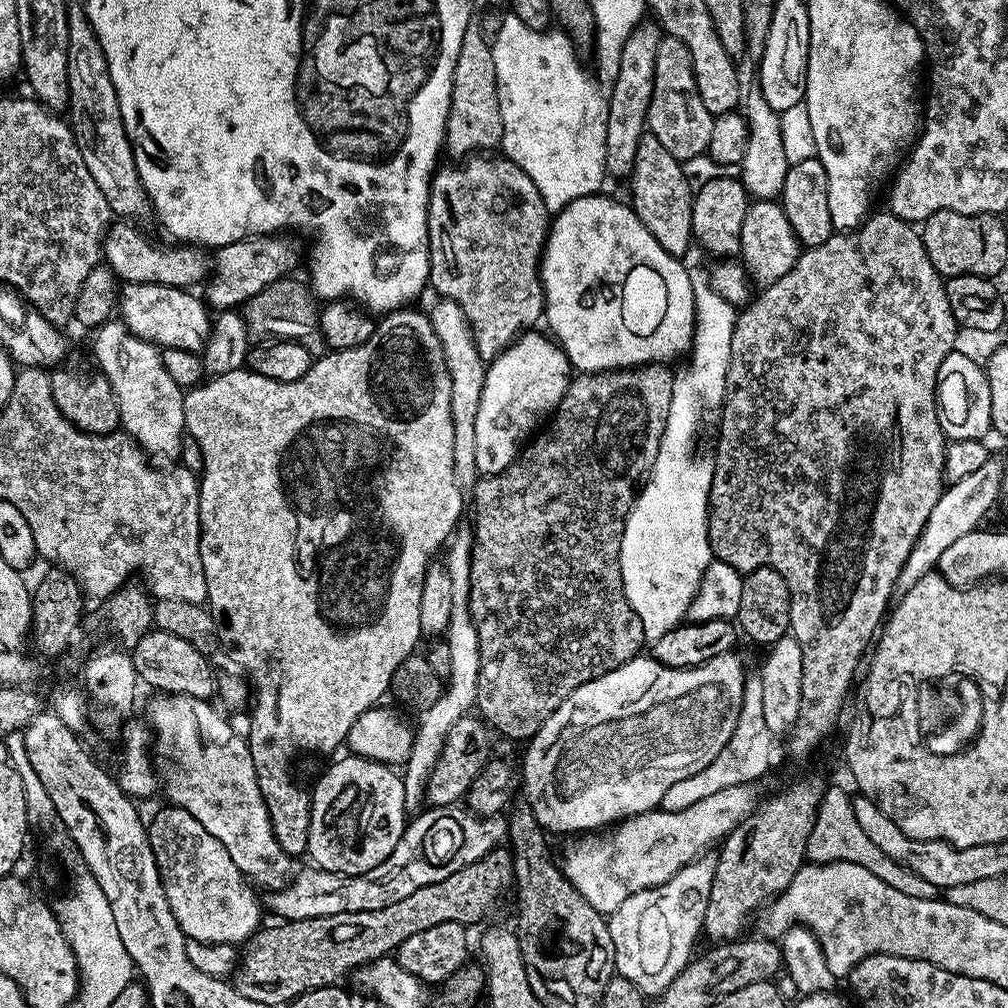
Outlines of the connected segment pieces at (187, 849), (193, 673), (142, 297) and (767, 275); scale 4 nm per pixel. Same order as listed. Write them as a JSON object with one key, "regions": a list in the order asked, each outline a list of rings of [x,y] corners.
{"regions":[[[[167,807],[154,813],[152,820],[150,816],[146,827],[150,850],[154,850],[154,862],[162,878],[162,890],[166,890],[166,902],[170,902],[174,918],[178,918],[178,926],[190,940],[207,944],[243,945],[251,940],[253,934],[261,927],[262,900],[252,893],[253,885],[240,873],[238,866],[234,866],[234,858],[226,854],[226,846],[222,846],[222,842],[218,842],[214,834],[208,833],[206,826],[202,826],[202,822],[194,818],[194,814],[184,808]]],[[[159,630],[148,632],[142,638],[142,642],[138,642],[138,646],[131,649],[130,655],[134,662],[134,670],[139,683],[141,685],[149,684],[150,687],[156,688],[152,690],[155,690],[157,693],[182,694],[183,696],[206,701],[211,701],[217,695],[218,672],[212,669],[212,664],[208,661],[211,659],[205,653],[194,650],[194,646],[190,646],[190,642],[185,642],[174,634],[166,634]]],[[[124,284],[118,292],[118,316],[135,336],[161,350],[177,348],[199,353],[212,331],[212,320],[207,303],[196,294],[165,284]]],[[[753,199],[746,210],[746,218],[742,218],[739,255],[753,285],[760,290],[774,286],[778,278],[790,274],[801,251],[800,239],[794,234],[794,226],[790,226],[790,218],[786,218],[783,206],[776,200]]]]}

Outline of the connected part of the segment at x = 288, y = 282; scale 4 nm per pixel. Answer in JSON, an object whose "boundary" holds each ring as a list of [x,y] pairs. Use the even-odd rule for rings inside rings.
{"boundary":[[[285,278],[274,282],[270,286],[266,286],[266,290],[262,290],[262,294],[254,294],[254,298],[250,298],[248,303],[243,305],[242,315],[248,323],[249,333],[253,337],[256,336],[272,336],[268,338],[279,338],[282,340],[298,340],[301,344],[308,347],[309,352],[320,354],[325,351],[324,336],[320,332],[320,309],[318,297],[307,283],[304,284],[297,278]]]}

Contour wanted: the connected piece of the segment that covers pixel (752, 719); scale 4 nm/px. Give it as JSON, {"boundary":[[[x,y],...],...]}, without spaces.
{"boundary":[[[752,674],[744,681],[742,694],[742,710],[738,714],[738,726],[734,726],[734,734],[730,734],[730,742],[722,746],[722,754],[706,766],[706,770],[698,770],[690,778],[682,778],[682,782],[674,782],[664,795],[663,811],[676,812],[682,806],[680,796],[699,798],[715,794],[718,790],[726,790],[726,786],[742,786],[763,781],[763,776],[772,768],[772,743],[774,737],[770,726],[766,726],[764,707],[762,706],[762,682],[759,675]]]}

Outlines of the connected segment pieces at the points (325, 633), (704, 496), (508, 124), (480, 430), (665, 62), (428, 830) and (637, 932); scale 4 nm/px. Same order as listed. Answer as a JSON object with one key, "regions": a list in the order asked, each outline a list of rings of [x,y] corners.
{"regions":[[[[412,306],[398,308],[395,312],[387,313],[377,323],[376,332],[370,334],[370,338],[366,338],[366,342],[362,342],[362,346],[332,350],[327,354],[321,355],[319,358],[313,359],[310,370],[306,370],[306,374],[301,380],[274,382],[274,378],[266,378],[260,372],[254,372],[247,367],[242,367],[238,370],[230,370],[226,374],[219,376],[218,379],[212,378],[197,387],[187,389],[184,393],[184,427],[191,443],[198,445],[202,450],[202,462],[204,463],[204,470],[198,479],[200,481],[200,553],[202,554],[202,574],[206,574],[206,590],[208,591],[206,607],[211,612],[213,618],[216,619],[217,625],[222,629],[222,644],[223,647],[224,644],[228,647],[229,658],[241,668],[237,669],[243,673],[250,685],[252,725],[249,726],[248,732],[246,731],[246,739],[248,749],[250,750],[250,758],[254,758],[254,774],[258,778],[258,790],[262,790],[262,802],[266,802],[266,812],[270,814],[274,836],[278,838],[278,846],[282,846],[282,850],[286,850],[288,856],[299,858],[301,855],[303,857],[308,851],[308,843],[310,842],[312,797],[309,789],[307,787],[305,789],[300,788],[299,782],[292,777],[292,763],[295,762],[296,755],[299,752],[332,752],[339,744],[340,746],[343,745],[347,741],[354,722],[358,721],[358,718],[362,717],[362,714],[365,714],[366,711],[377,707],[383,701],[380,699],[384,695],[386,697],[389,695],[392,679],[394,678],[394,670],[398,670],[398,666],[402,666],[404,659],[417,651],[416,643],[422,640],[419,628],[419,610],[421,609],[423,579],[426,578],[427,568],[437,555],[435,552],[440,547],[443,549],[451,541],[458,528],[456,523],[459,522],[460,515],[464,512],[466,496],[465,493],[464,496],[460,493],[462,485],[457,480],[456,471],[454,470],[452,383],[450,382],[450,374],[448,373],[446,358],[442,350],[442,342],[438,342],[438,334],[434,334],[432,317],[427,311],[415,312]]],[[[703,275],[692,276],[692,289],[696,324],[690,355],[687,357],[688,372],[681,376],[679,373],[672,381],[670,414],[666,418],[666,426],[658,446],[658,458],[633,500],[627,518],[624,519],[624,533],[620,539],[620,578],[624,586],[624,596],[638,614],[645,641],[648,642],[662,638],[662,634],[685,623],[688,607],[696,596],[708,565],[714,559],[708,537],[708,495],[712,485],[713,461],[696,456],[696,439],[699,438],[700,427],[704,424],[704,411],[707,408],[719,409],[724,398],[726,370],[730,366],[730,342],[734,338],[738,310],[713,290]]],[[[511,14],[505,15],[501,22],[501,30],[498,33],[498,40],[492,45],[492,53],[494,54],[494,74],[498,74],[498,102],[502,110],[502,145],[503,155],[507,156],[518,166],[522,166],[522,170],[526,170],[526,174],[530,174],[530,179],[534,181],[534,186],[538,186],[538,194],[542,194],[542,202],[546,202],[549,213],[555,214],[560,212],[570,202],[574,202],[583,196],[594,196],[601,191],[600,188],[606,181],[606,126],[608,125],[608,97],[606,88],[600,84],[596,84],[596,80],[580,65],[578,49],[572,40],[563,30],[541,30],[526,26],[526,22],[522,22],[517,16]]],[[[528,330],[517,336],[509,348],[487,365],[478,419],[474,422],[474,458],[480,476],[498,474],[516,461],[529,439],[528,424],[534,423],[536,416],[547,421],[559,408],[573,379],[574,369],[568,355],[555,339],[536,331],[540,330]]],[[[661,35],[658,58],[654,58],[654,94],[648,107],[647,131],[652,132],[676,160],[689,162],[711,149],[710,138],[718,126],[717,121],[712,120],[715,120],[714,113],[706,110],[698,94],[690,50],[678,38]]],[[[432,806],[421,811],[404,826],[404,837],[394,846],[390,858],[374,870],[357,876],[327,872],[325,868],[307,866],[295,873],[288,887],[271,893],[266,904],[277,912],[281,921],[322,918],[343,912],[382,910],[401,898],[414,894],[430,882],[442,882],[450,874],[458,874],[462,866],[478,862],[490,850],[501,847],[508,835],[508,821],[503,815],[479,817],[460,806]]],[[[702,855],[689,862],[687,868],[678,870],[674,878],[662,882],[662,886],[630,894],[607,917],[610,942],[614,942],[616,975],[634,982],[645,997],[660,996],[693,959],[696,939],[701,939],[704,930],[706,902],[710,902],[715,869],[716,856]]]]}

